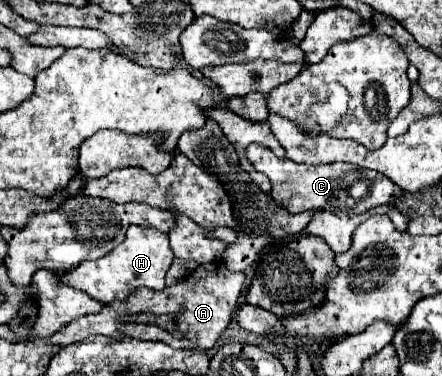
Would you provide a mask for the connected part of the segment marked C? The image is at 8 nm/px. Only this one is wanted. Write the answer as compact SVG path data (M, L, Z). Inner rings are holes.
M251 144L247 148L247 158L251 160L251 164L255 164L259 172L263 172L271 180L271 196L293 214L305 210L329 210L337 216L353 216L381 204L395 204L403 196L403 190L387 176L345 162L319 166L297 164L287 158L277 158L271 150L259 144Z

